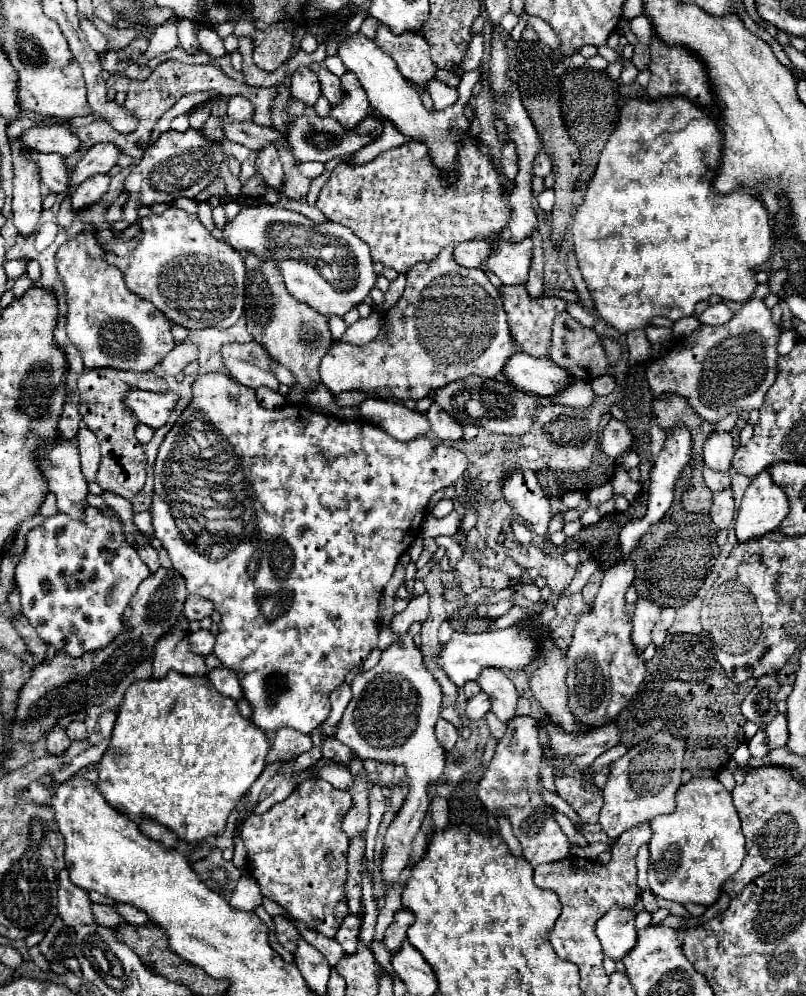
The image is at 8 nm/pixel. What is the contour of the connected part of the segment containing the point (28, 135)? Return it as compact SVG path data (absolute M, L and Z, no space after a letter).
M42 124L42 126L28 128L22 132L20 140L28 148L34 148L44 154L56 152L60 156L68 156L80 146L80 140L76 134L72 134L72 130L68 130L64 126L56 126L56 124L54 126Z

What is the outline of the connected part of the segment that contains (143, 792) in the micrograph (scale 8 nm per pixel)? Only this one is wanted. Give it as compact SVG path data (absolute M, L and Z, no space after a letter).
M168 672L162 680L138 680L138 682L130 684L130 688L126 690L122 704L118 708L118 718L116 718L114 732L112 732L112 742L110 742L108 750L104 752L100 764L98 764L98 790L112 808L124 812L132 822L140 822L142 818L150 818L150 820L166 826L168 830L172 830L182 842L198 844L198 842L206 840L208 836L218 836L226 830L228 816L238 806L242 796L250 790L254 780L262 774L262 770L266 766L268 750L270 750L268 736L260 728L254 728L250 724L250 720L242 718L236 710L236 702L232 698L218 694L218 690L210 684L208 678L198 680L198 676L182 676L178 672Z

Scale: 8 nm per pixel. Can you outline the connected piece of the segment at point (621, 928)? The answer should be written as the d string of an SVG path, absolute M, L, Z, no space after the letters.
M612 908L596 924L596 936L602 942L602 950L612 960L622 960L636 946L634 910Z

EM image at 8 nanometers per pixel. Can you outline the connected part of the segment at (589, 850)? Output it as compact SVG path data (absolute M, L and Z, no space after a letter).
M598 842L598 844L588 844L586 848L570 848L570 852L572 854L576 854L576 856L580 856L580 858L596 858L598 854L602 854L602 852L606 852L606 850L610 850L610 844L604 844L604 842Z

